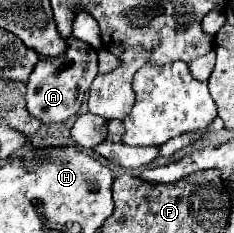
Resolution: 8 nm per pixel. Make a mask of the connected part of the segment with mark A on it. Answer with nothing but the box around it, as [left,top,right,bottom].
[27,40,97,124]

